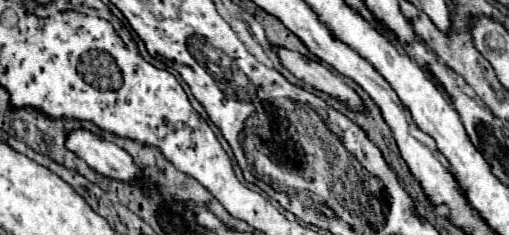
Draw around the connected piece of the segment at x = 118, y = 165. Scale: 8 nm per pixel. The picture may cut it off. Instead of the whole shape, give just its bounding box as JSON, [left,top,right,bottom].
[65,127,141,181]

